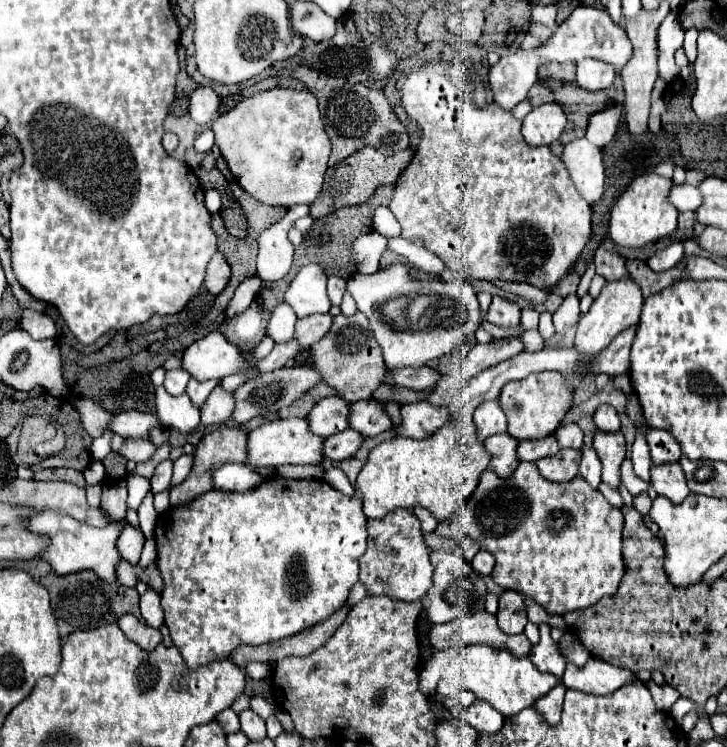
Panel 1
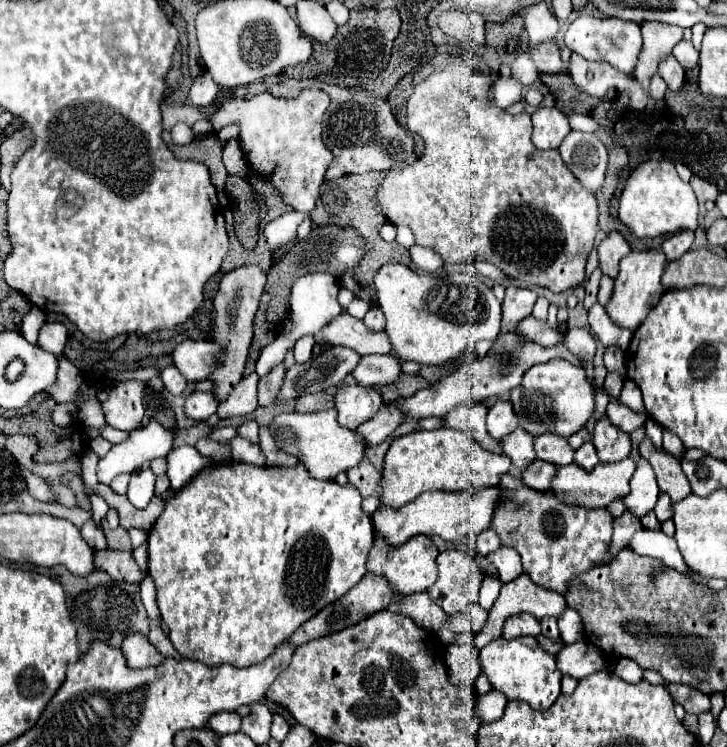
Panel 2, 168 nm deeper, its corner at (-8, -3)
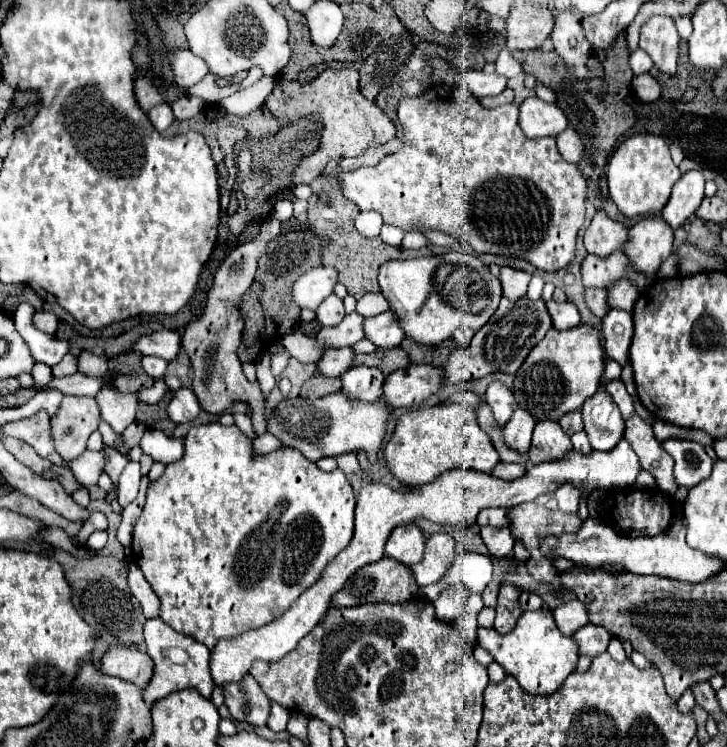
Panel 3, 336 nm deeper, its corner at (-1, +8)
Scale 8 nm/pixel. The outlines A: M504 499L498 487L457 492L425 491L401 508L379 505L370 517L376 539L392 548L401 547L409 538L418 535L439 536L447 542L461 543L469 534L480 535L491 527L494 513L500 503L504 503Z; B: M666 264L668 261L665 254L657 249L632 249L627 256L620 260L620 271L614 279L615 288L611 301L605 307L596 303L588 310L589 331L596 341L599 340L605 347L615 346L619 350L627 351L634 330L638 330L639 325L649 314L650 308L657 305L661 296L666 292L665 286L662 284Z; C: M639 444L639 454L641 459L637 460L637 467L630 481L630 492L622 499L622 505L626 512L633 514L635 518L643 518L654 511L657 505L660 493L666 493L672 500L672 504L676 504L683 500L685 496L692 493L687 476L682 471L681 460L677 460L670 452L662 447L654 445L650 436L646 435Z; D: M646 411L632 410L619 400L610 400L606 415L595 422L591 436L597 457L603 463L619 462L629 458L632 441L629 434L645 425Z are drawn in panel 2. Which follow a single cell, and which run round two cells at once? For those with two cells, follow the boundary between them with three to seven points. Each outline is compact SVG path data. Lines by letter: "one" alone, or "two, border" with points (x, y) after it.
A: one
B: two, border (604, 307), (614, 321), (633, 331)
C: two, border (641, 459), (652, 468), (660, 492)
D: two, border (606, 415), (615, 425), (629, 433)

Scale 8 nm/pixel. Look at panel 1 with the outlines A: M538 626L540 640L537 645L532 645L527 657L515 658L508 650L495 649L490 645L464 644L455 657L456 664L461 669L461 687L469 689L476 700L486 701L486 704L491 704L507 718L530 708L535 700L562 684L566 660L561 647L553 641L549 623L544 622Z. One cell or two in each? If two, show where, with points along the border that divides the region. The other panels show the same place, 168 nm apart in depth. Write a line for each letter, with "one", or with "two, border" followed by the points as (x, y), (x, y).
A: two, border (528, 656), (540, 670), (551, 672), (561, 678)

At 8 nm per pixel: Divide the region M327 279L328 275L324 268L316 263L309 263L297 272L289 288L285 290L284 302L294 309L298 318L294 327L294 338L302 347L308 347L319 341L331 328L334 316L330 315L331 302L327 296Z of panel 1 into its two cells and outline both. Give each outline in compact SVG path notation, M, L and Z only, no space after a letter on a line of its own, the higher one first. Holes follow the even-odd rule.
M316 263L304 265L297 272L284 294L284 302L294 309L297 318L330 314L331 302L327 296L327 279L328 275L324 268Z
M314 314L298 318L294 327L294 338L299 341L300 346L310 346L329 331L333 318L334 316L330 314Z

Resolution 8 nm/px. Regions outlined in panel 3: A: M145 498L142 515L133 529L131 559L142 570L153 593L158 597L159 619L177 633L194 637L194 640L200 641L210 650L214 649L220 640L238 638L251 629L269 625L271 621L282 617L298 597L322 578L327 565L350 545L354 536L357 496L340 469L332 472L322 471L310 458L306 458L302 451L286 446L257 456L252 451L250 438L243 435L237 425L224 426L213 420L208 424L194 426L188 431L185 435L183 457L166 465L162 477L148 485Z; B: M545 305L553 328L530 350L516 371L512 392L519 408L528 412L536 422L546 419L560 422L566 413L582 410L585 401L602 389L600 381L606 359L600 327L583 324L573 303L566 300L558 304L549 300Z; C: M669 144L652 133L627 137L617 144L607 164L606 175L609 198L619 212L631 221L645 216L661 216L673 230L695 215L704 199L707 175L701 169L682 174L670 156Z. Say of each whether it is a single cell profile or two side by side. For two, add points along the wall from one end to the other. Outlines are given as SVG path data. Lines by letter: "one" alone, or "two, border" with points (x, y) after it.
A: one
B: two, border (581, 323), (564, 330), (553, 328)
C: two, border (682, 174), (671, 188), (665, 205), (657, 214)

